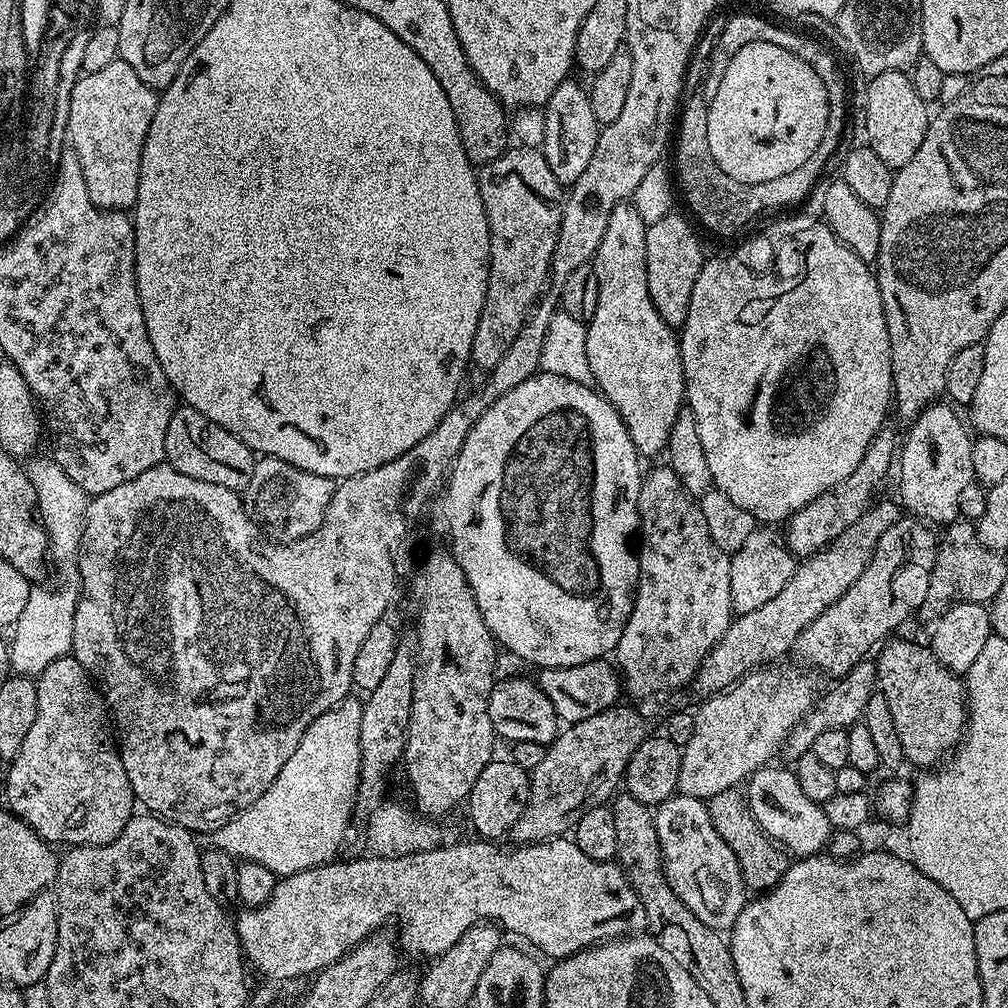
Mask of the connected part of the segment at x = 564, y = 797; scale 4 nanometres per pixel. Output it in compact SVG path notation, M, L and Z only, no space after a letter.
M613 706L604 712L594 714L594 718L586 718L577 724L569 724L557 735L551 744L547 745L548 753L542 758L535 770L530 774L530 790L528 801L514 822L510 836L517 845L540 844L544 840L554 840L565 835L567 830L575 829L578 818L584 809L592 806L604 806L613 799L614 793L621 787L624 771L638 746L650 735L648 724L640 712L632 708Z

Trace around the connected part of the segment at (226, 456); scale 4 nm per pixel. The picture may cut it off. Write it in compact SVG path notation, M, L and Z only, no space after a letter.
M187 406L177 407L170 418L170 426L166 426L164 459L174 470L190 478L214 482L214 486L226 486L235 492L248 485L257 462L252 449L247 448L233 432L218 426L218 422L210 422L206 414L198 414L198 410Z

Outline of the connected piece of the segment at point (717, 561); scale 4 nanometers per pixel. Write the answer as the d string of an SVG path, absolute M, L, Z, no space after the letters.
M667 466L652 468L643 473L638 490L638 559L640 579L636 582L636 595L632 601L632 612L628 615L622 638L614 653L614 664L618 669L623 687L632 696L644 700L671 688L684 688L693 683L696 672L710 654L710 650L726 634L732 625L734 613L730 598L730 556L723 552L710 538L706 530L706 518L702 518L699 503L689 496L678 482L678 474Z

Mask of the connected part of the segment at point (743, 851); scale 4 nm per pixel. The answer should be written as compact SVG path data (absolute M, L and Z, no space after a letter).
M739 787L722 790L722 794L714 794L706 803L710 822L714 822L714 830L718 830L722 842L726 842L726 846L734 850L734 858L738 858L745 889L752 891L753 888L756 894L767 893L786 874L790 863L789 853L760 829L745 793Z

